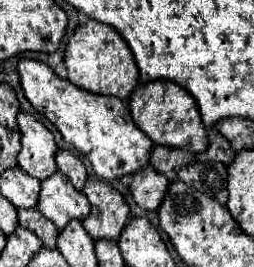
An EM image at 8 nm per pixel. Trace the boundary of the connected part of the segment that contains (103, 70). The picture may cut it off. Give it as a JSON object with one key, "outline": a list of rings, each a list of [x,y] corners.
{"outline":[[[87,19],[77,27],[65,47],[63,61],[67,67],[69,81],[91,93],[127,99],[139,81],[139,69],[125,39],[113,27],[95,19]]]}

